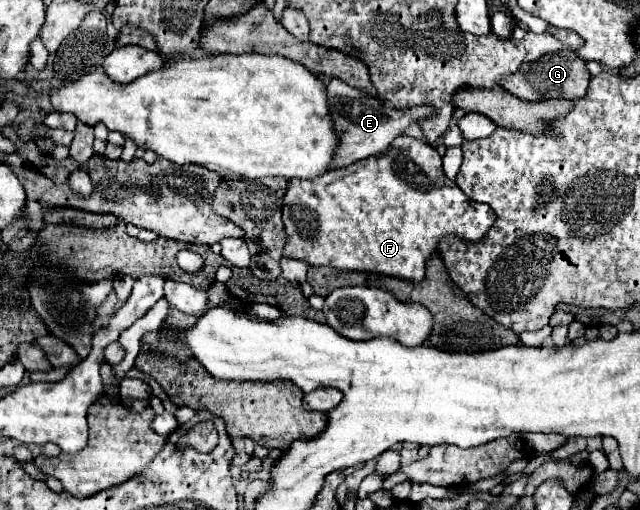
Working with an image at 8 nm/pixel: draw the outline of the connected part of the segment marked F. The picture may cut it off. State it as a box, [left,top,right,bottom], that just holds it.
[283,135,495,283]

